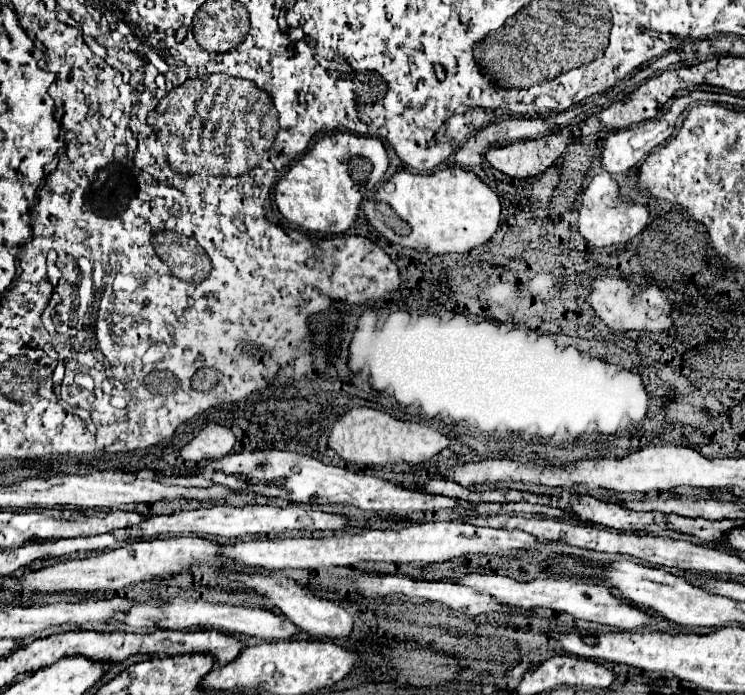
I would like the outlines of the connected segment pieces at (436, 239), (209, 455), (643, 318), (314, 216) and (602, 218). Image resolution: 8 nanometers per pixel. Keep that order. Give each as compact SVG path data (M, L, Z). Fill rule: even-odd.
M460 167L442 169L436 173L400 171L392 175L392 179L378 189L378 199L390 203L392 209L404 221L408 221L410 233L396 235L392 229L382 227L378 219L372 219L374 227L392 243L416 251L430 251L434 255L464 253L486 243L496 233L500 223L500 211L502 211L500 197L496 195L496 191L492 191L476 173ZM386 185L392 185L392 191L386 189Z
M210 423L186 447L182 447L180 455L186 461L194 461L194 463L214 461L214 459L228 455L232 451L234 443L236 443L234 433L228 427Z
M604 275L604 277L596 279L594 291L588 297L588 303L602 317L602 321L610 329L614 329L614 331L636 329L636 331L654 333L654 331L666 331L672 325L672 319L670 319L670 313L672 313L670 299L662 291L662 287L656 285L656 283L648 283L648 287L642 289L642 291L632 291L628 287L626 279Z
M348 131L324 135L308 149L290 171L278 181L274 201L280 213L300 225L304 231L322 235L342 235L358 219L358 211L364 199L364 185L368 181L380 181L390 161L386 147L374 137L356 137ZM362 189L362 193L360 193Z
M598 173L592 177L584 197L582 197L582 209L578 219L580 235L586 239L590 247L608 247L608 245L620 245L630 239L634 239L648 223L648 209L638 203L626 203L618 197L618 183L610 173Z

